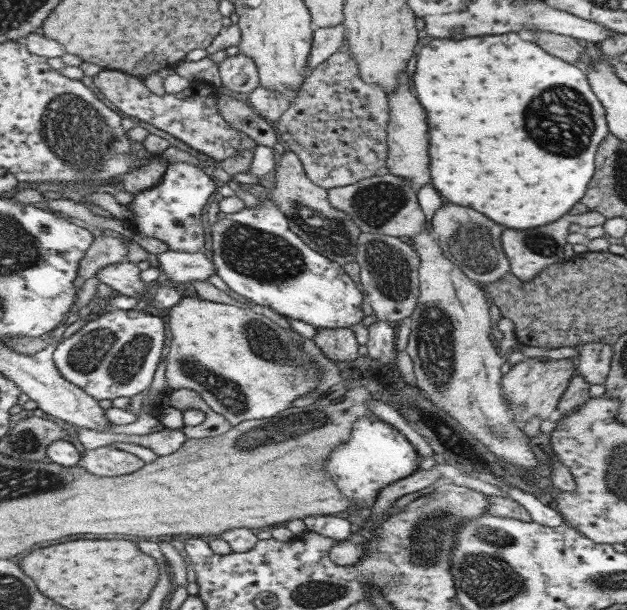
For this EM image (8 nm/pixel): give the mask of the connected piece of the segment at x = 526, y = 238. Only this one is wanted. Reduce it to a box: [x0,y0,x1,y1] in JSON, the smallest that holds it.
[500,211,605,282]

